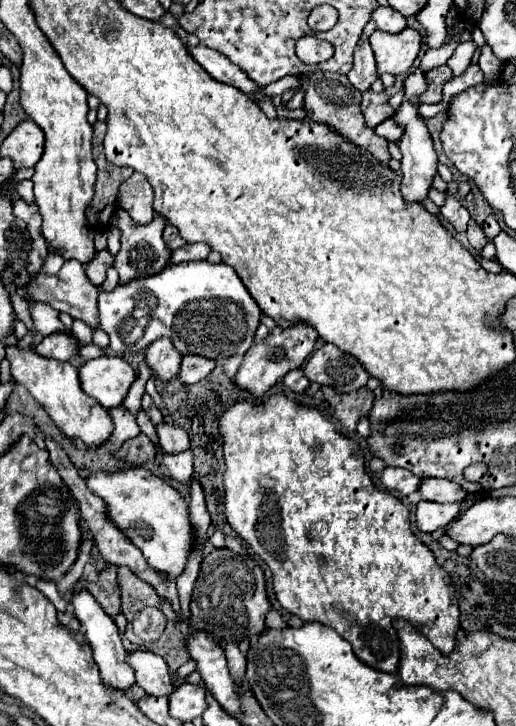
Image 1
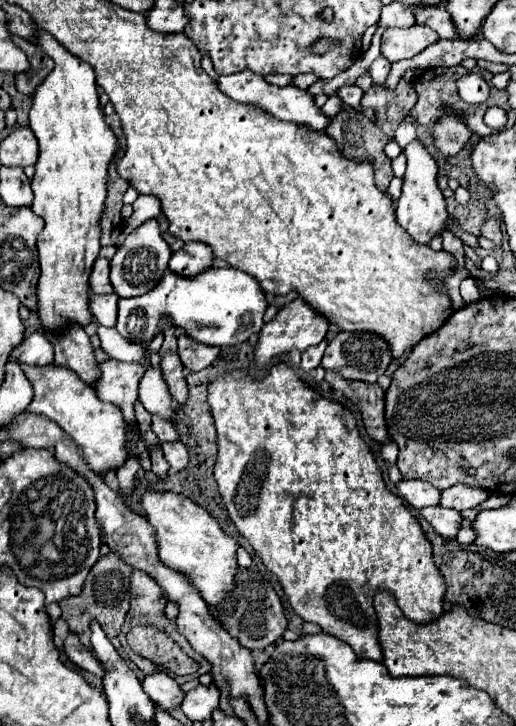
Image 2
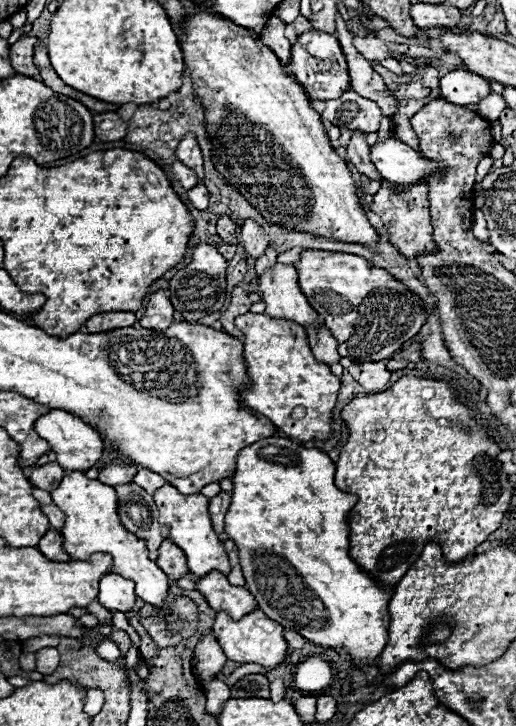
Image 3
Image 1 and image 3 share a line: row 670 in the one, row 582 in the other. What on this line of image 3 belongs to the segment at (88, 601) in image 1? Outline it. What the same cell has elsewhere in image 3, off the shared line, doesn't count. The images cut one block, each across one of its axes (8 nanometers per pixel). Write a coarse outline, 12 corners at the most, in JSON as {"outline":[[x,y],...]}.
{"outline":[[118,574],[100,580],[98,602],[110,612],[130,612],[132,580]]}

